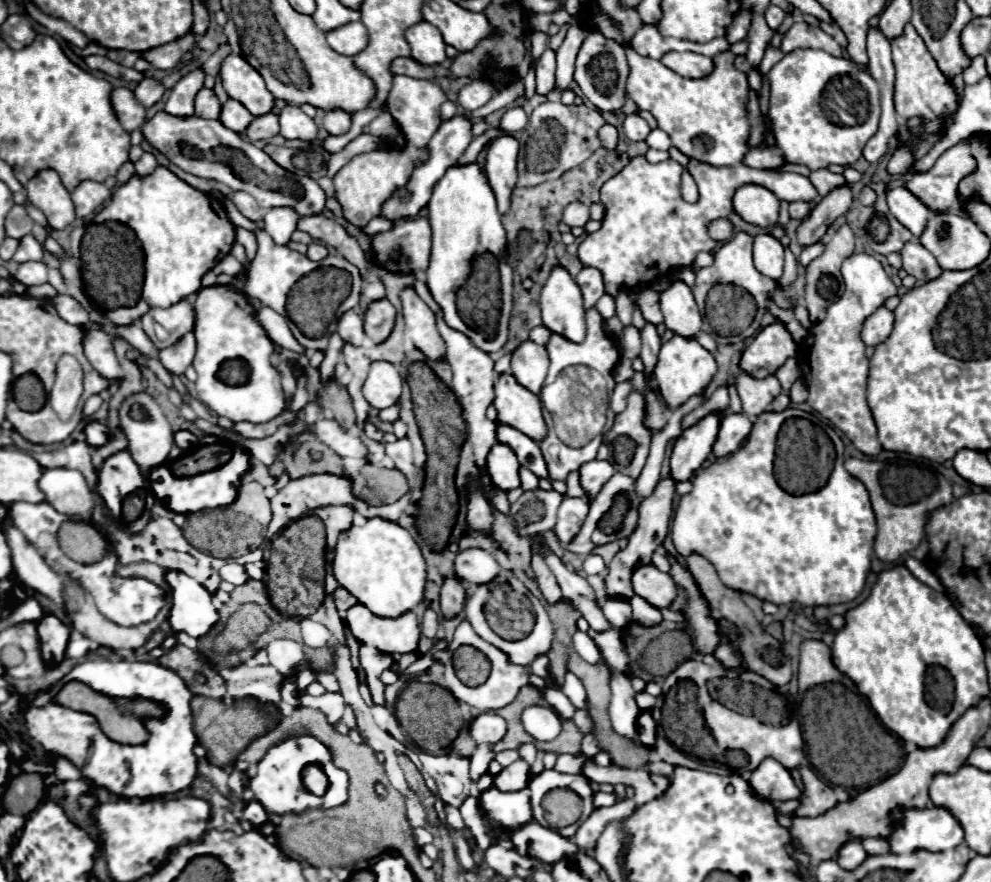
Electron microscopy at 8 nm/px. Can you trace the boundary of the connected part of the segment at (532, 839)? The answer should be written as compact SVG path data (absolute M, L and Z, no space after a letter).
M529 822L527 826L519 828L511 838L519 854L527 854L547 864L557 864L561 858L579 852L579 848L569 838L557 834L551 828L543 828L537 822Z

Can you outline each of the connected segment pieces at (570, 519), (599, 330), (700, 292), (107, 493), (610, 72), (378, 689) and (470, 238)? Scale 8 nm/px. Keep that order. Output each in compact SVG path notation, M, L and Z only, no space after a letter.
M565 498L559 508L555 534L559 536L561 544L567 544L573 540L573 536L579 532L581 524L585 522L585 514L589 512L589 502L585 498Z
M591 308L585 312L585 322L587 322L587 336L583 342L575 344L575 342L569 342L565 336L561 334L551 334L549 342L547 342L547 352L549 352L549 358L551 358L551 366L549 366L549 374L547 378L555 378L563 368L567 366L575 366L575 364L585 364L589 368L595 368L597 372L603 374L603 378L607 380L607 388L613 390L615 388L615 380L613 380L613 370L615 366L619 364L621 360L621 354L619 354L619 348L615 344L615 340L609 336L609 332L605 330L605 320L601 318L601 314Z
M737 232L729 242L721 244L721 248L717 248L717 250L713 252L713 258L715 258L713 264L711 264L709 268L701 268L701 270L697 272L697 280L695 280L695 284L693 284L691 290L693 290L695 302L699 304L700 312L704 313L704 303L707 292L709 292L709 288L711 288L713 284L723 282L723 284L735 284L735 286L747 288L747 290L753 294L753 298L757 300L757 306L759 306L759 316L755 318L755 322L753 322L753 326L751 326L751 334L755 334L755 332L759 330L759 320L761 320L761 316L763 316L763 312L765 312L765 306L767 306L767 300L769 300L767 296L769 296L769 292L775 288L775 282L773 282L771 278L763 276L763 274L753 266L751 248L753 248L753 238L751 238L747 232Z
M121 450L109 456L99 470L97 492L103 496L109 512L113 516L121 516L121 504L127 494L137 488L145 488L147 478L141 468L133 462L127 450Z
M589 32L577 54L577 64L575 64L575 80L583 90L583 98L591 100L603 112L617 110L625 102L627 76L629 76L629 64L623 46L617 40L605 38L601 32Z
M361 644L361 650L359 650L359 670L365 672L365 678L367 678L367 686L371 690L371 696L373 696L373 702L375 704L385 704L385 698L383 698L383 688L385 684L379 680L381 672L391 668L393 664L393 658L389 654L381 654L379 650L373 650L373 646L365 646Z
M453 164L445 176L433 186L431 200L427 204L429 208L429 222L433 228L433 248L431 248L431 262L427 268L427 286L435 298L435 302L443 308L443 318L447 326L467 334L475 345L486 353L500 350L506 343L509 334L509 321L511 317L511 276L513 270L509 264L499 264L501 283L501 313L496 336L491 339L483 339L483 336L470 328L461 320L455 306L455 292L463 286L467 276L471 274L471 262L475 254L493 252L495 256L501 256L507 246L505 230L501 224L501 214L495 204L495 194L489 186L487 174L481 164Z

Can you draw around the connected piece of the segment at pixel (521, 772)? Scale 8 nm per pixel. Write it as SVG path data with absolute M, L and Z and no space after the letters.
M517 760L511 766L507 766L501 774L495 776L495 788L503 792L523 790L529 784L529 774L531 774L529 764L525 760Z

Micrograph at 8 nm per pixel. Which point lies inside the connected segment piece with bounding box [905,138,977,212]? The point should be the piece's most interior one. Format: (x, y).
(937, 188)

